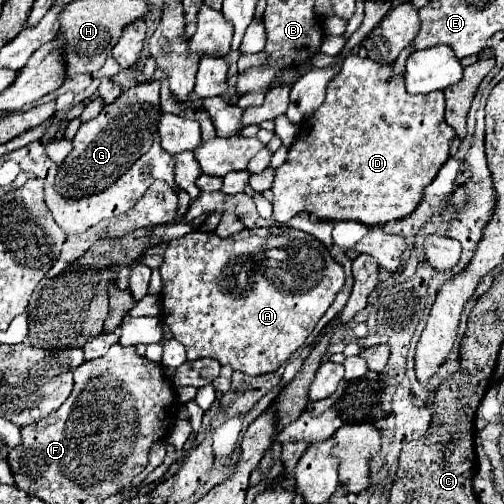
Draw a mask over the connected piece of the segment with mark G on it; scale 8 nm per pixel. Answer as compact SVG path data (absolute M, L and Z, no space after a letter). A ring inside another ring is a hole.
M140 82L122 92L112 104L104 106L96 118L84 122L72 138L72 152L56 174L54 190L66 198L98 194L112 186L144 152L148 152L156 138L158 116L162 114L158 90L158 82Z

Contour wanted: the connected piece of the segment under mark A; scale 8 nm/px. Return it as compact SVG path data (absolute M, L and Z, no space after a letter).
M288 226L244 228L230 238L218 238L214 232L190 232L168 242L158 270L162 276L162 322L170 328L174 340L186 346L186 358L214 358L222 366L232 366L248 376L274 372L288 362L344 286L344 270L326 246Z

